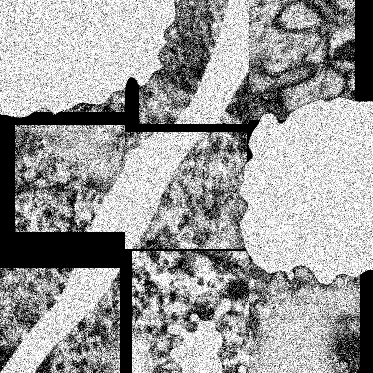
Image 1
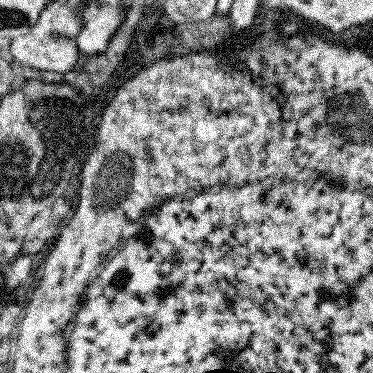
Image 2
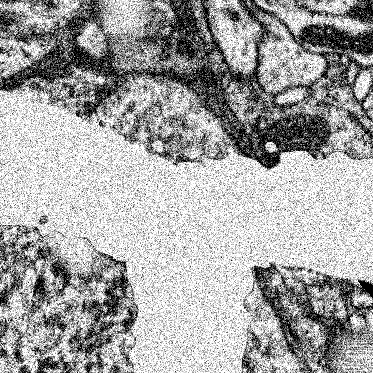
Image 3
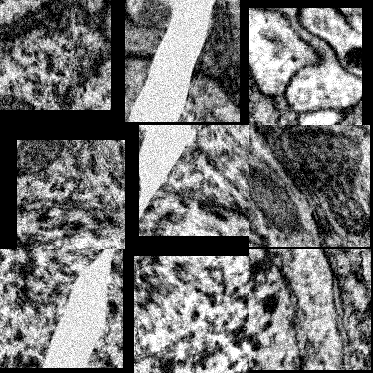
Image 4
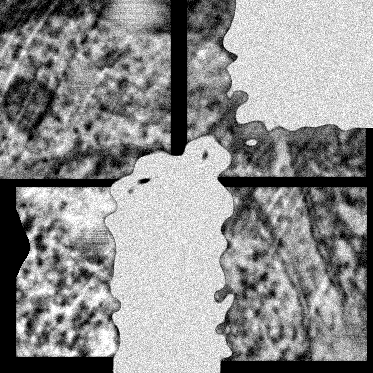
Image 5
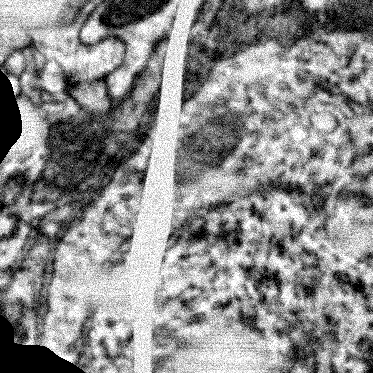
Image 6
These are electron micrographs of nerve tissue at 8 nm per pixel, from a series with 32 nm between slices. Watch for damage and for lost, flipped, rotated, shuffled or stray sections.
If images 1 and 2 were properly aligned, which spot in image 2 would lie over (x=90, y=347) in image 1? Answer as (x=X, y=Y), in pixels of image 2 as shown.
(x=265, y=273)

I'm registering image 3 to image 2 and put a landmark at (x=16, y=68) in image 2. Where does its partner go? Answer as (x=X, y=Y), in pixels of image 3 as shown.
(x=324, y=83)

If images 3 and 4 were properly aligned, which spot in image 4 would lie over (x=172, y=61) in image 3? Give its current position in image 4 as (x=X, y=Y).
(x=206, y=67)

